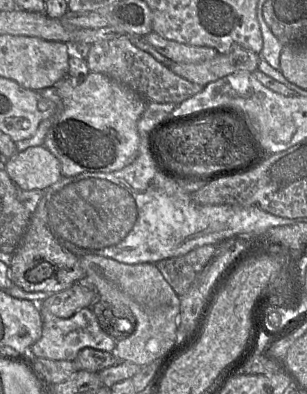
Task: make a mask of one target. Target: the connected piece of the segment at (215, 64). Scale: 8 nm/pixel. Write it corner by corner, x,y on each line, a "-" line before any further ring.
240,46
228,53
199,63
175,63
169,69
176,75
195,84
206,86
222,77
239,71
254,72
258,69
260,54

